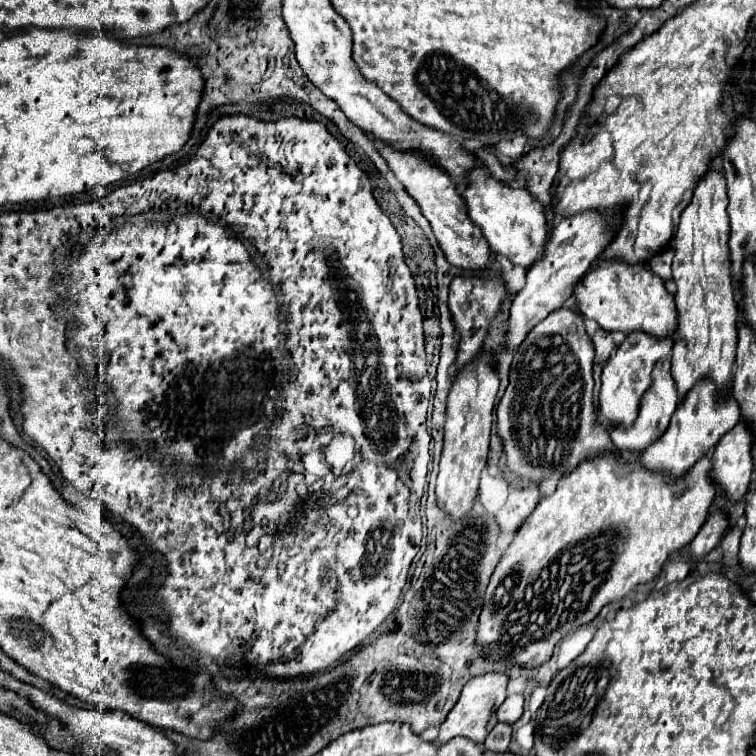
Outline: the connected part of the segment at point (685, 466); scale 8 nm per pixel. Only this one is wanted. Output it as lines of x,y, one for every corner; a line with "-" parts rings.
702,382
686,402
678,404
678,410
674,412
674,418
670,422
670,430
660,438
660,442
654,442
646,452
640,456
640,464
650,472
662,472
674,480
682,478
700,458
704,458
710,448
718,444
718,440
732,430
738,424
738,406
734,406
734,398
726,398
726,402
718,404
718,398
714,398
714,386
710,382

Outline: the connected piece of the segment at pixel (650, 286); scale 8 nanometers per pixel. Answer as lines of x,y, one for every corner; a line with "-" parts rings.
596,262
574,288
576,306
582,316
592,318
608,332
646,332
656,338
674,338
678,330
678,310
674,296
666,290
664,280
650,272
646,264
630,266
626,262

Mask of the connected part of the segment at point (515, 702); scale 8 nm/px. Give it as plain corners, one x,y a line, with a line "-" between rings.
512,694
500,704
500,708
496,710
496,718
498,718
498,722
514,724
522,716
522,708
524,708
524,696

